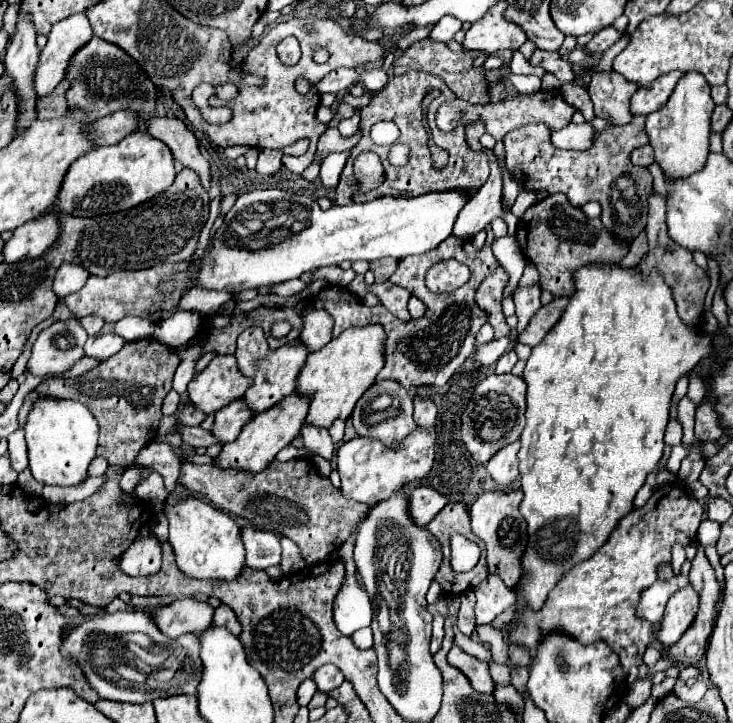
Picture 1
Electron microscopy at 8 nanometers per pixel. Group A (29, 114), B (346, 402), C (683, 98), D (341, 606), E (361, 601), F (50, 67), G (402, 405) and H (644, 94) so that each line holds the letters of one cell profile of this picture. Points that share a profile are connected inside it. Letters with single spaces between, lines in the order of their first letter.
A
B
C
D E
F
G
H

